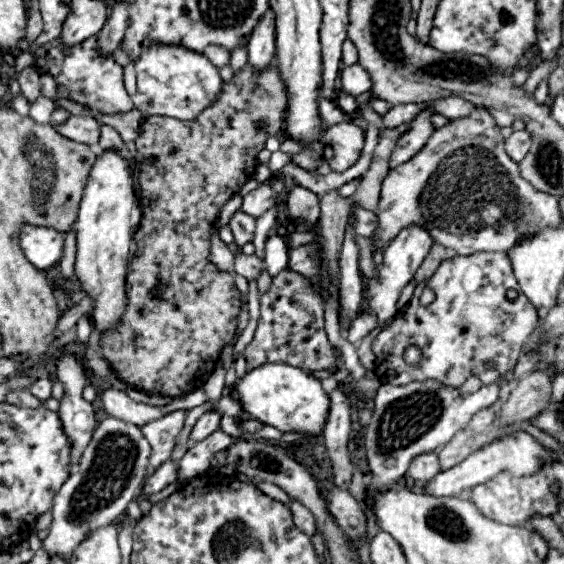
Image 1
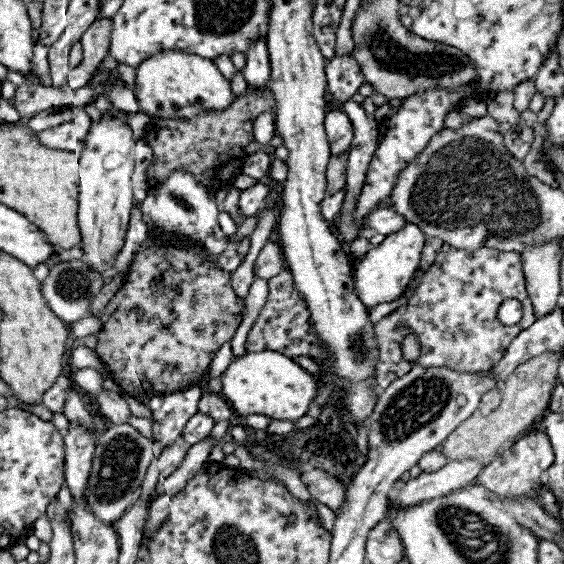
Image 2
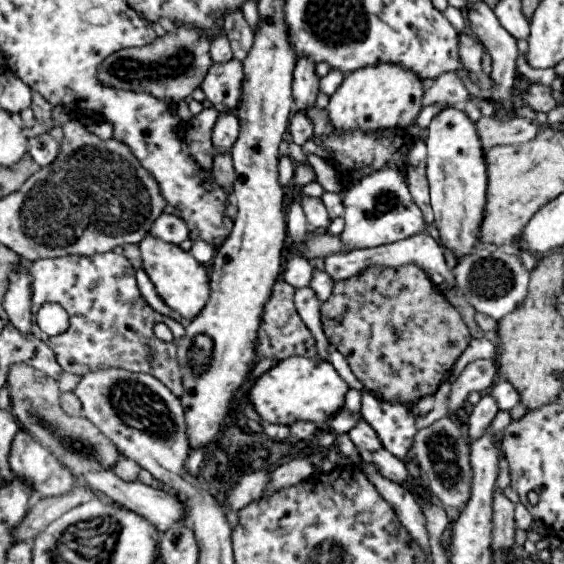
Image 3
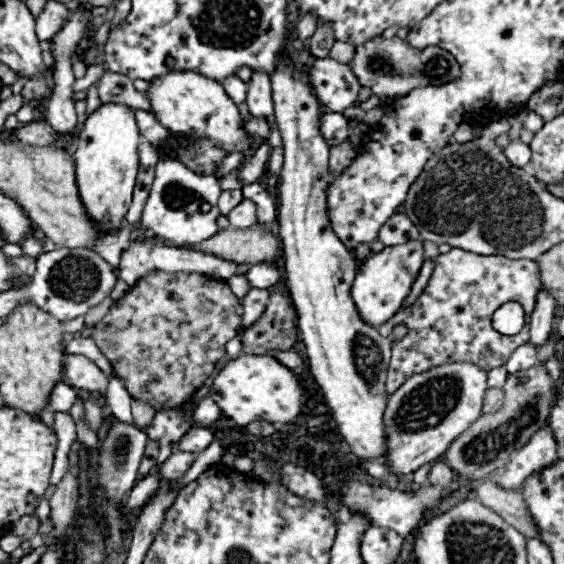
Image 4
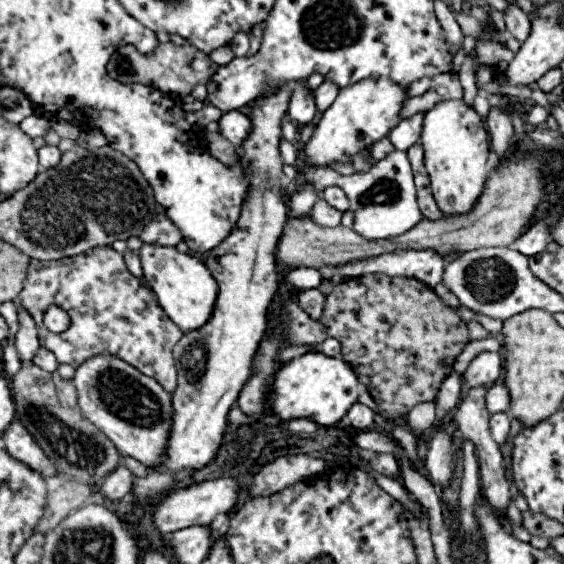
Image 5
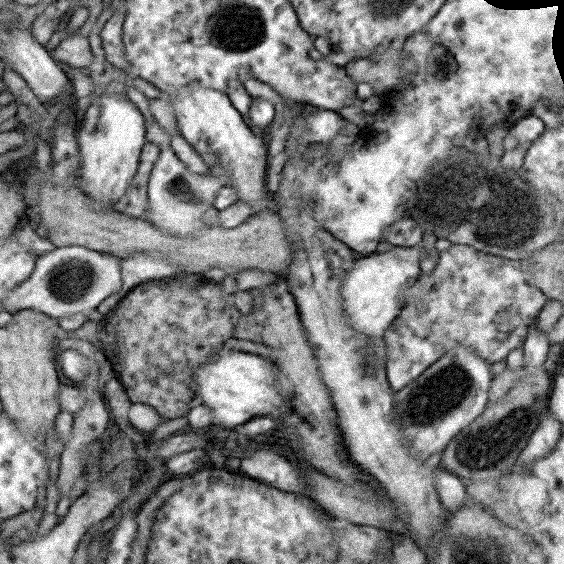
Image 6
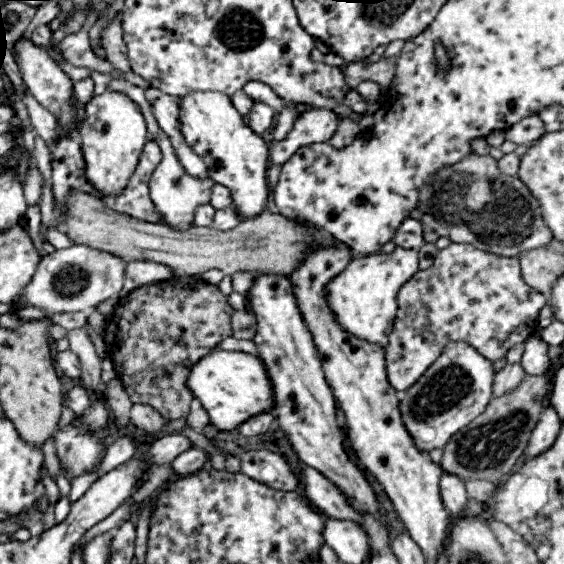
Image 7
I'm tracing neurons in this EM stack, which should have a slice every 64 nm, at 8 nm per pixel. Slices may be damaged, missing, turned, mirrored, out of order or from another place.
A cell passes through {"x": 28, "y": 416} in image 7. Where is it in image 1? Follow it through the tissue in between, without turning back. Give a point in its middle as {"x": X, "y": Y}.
{"x": 13, "y": 172}

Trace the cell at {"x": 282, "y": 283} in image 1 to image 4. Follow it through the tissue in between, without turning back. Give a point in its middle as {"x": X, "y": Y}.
{"x": 277, "y": 330}

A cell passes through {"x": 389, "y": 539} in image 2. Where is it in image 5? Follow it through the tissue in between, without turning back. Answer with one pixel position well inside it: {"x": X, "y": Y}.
{"x": 192, "y": 544}

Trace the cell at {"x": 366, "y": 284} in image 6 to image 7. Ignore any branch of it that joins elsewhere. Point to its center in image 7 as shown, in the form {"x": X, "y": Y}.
{"x": 363, "y": 297}

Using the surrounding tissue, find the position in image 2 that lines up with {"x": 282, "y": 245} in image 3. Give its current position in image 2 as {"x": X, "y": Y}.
{"x": 279, "y": 238}

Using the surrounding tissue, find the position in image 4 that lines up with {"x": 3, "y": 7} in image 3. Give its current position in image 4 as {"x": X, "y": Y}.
{"x": 560, "y": 7}

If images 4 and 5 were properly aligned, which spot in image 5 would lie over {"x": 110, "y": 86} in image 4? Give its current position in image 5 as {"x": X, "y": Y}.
{"x": 453, "y": 86}

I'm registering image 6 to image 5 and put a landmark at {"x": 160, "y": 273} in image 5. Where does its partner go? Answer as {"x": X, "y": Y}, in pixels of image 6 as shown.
{"x": 403, "y": 273}

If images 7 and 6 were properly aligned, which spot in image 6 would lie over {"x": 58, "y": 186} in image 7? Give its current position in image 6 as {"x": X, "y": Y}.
{"x": 58, "y": 186}

